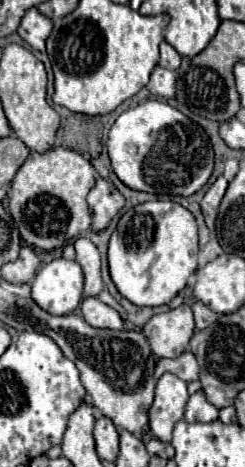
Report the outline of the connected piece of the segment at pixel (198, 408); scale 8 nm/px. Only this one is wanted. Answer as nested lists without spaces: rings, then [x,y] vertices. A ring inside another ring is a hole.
[[[196,392],[190,396],[186,404],[186,422],[214,422],[218,418],[218,408],[214,408],[204,392]]]

